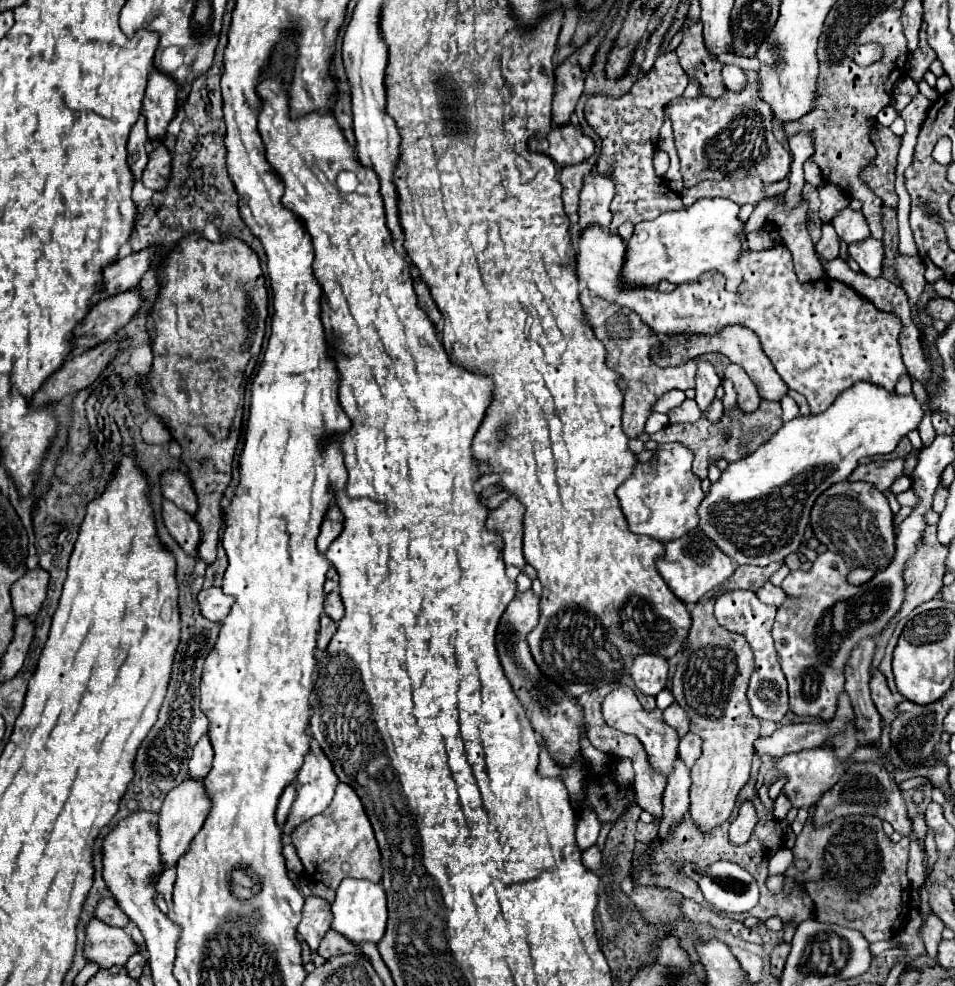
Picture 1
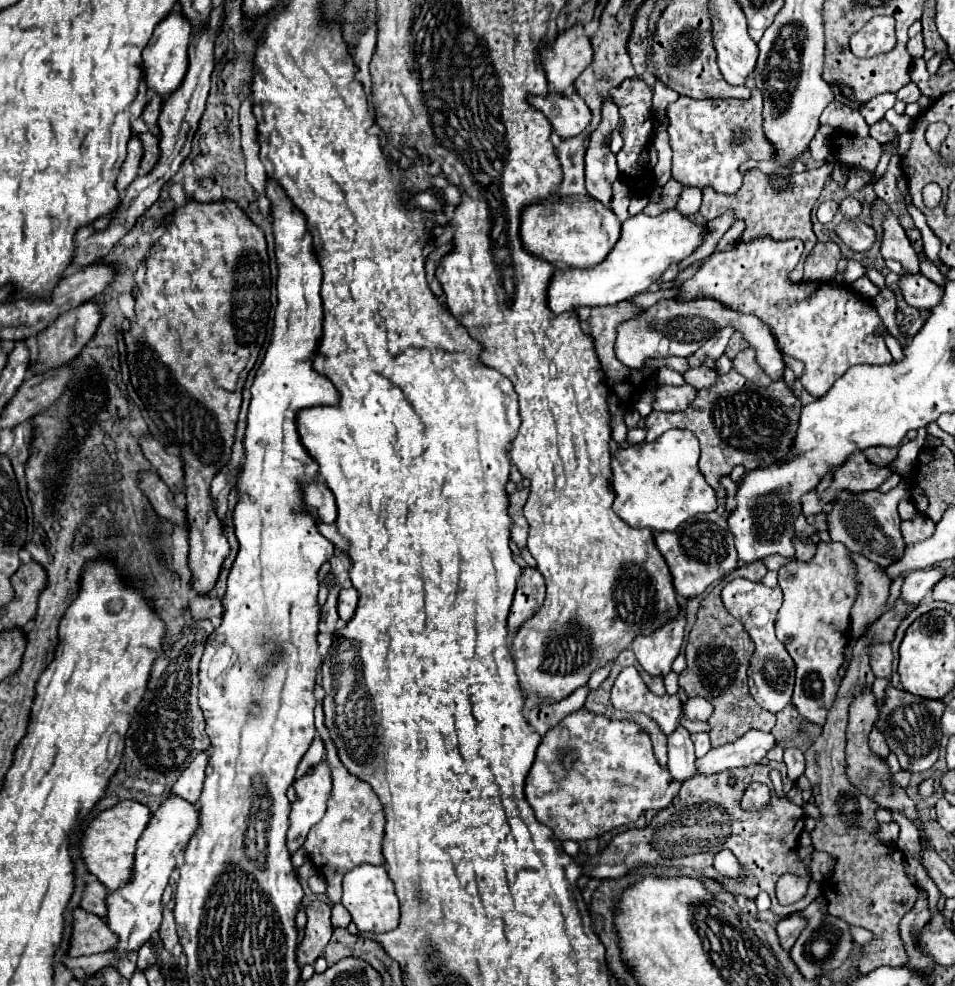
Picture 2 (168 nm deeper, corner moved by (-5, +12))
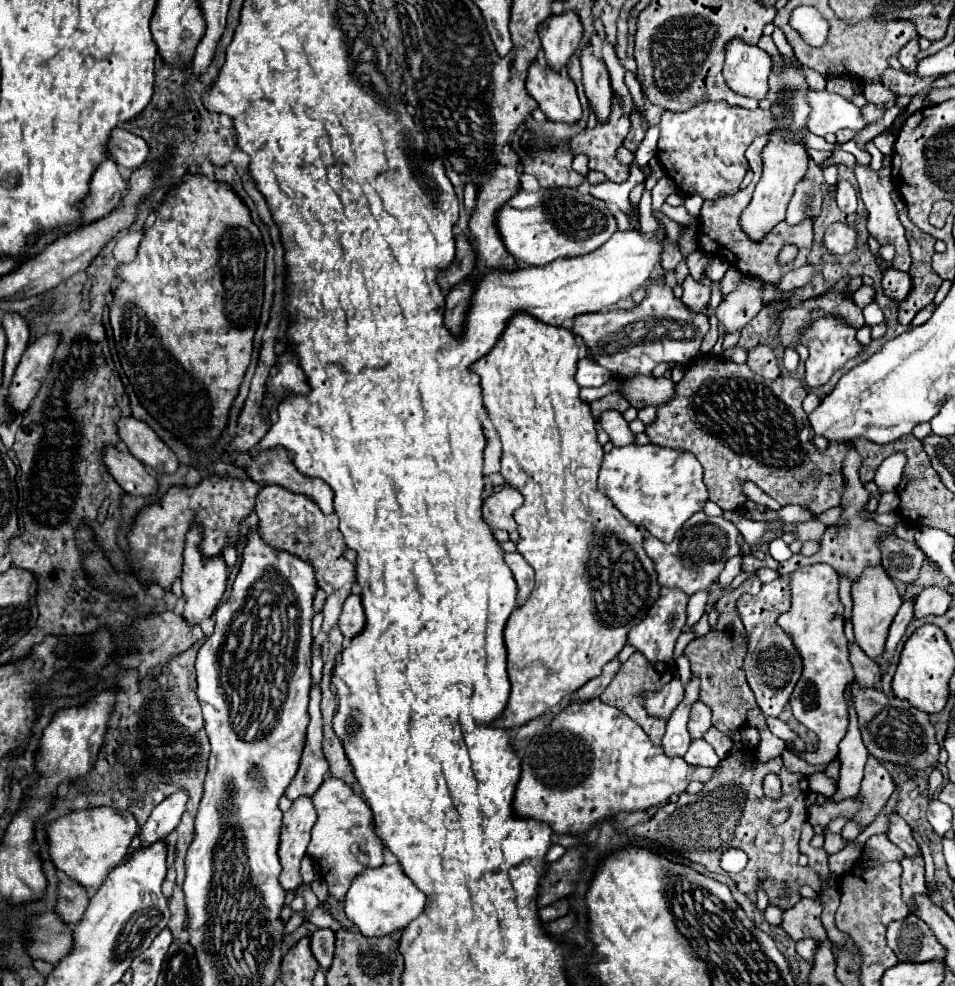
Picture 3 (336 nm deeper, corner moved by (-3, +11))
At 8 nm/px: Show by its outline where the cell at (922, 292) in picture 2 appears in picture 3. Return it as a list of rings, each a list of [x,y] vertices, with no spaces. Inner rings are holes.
[[[888,269],[884,271],[884,277],[882,277],[882,287],[884,287],[884,293],[894,299],[894,301],[904,301],[908,295],[910,295],[910,289],[912,289],[912,277],[902,273],[902,271],[896,271],[896,269]]]

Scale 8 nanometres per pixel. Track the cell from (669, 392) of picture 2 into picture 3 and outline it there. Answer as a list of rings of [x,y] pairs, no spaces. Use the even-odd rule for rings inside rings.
[[[634,377],[626,379],[620,387],[632,407],[644,409],[648,405],[662,407],[676,393],[676,383],[664,377]]]

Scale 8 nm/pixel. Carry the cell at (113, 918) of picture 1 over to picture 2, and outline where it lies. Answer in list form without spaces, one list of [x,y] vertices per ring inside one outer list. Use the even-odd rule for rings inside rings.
[[[90,880],[84,888],[84,894],[82,894],[82,902],[80,902],[80,908],[84,908],[86,912],[90,914],[96,914],[96,916],[106,916],[106,906],[104,906],[104,900],[106,900],[106,894],[108,890],[98,882],[98,880]]]

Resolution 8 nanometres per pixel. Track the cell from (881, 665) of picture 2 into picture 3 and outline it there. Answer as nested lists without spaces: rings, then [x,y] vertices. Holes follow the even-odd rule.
[[[868,567],[864,575],[852,585],[852,599],[854,599],[854,611],[852,611],[852,625],[856,635],[856,645],[872,659],[878,659],[884,653],[888,627],[896,615],[896,611],[902,605],[902,597],[896,591],[894,581],[886,575],[886,571],[878,567]]]

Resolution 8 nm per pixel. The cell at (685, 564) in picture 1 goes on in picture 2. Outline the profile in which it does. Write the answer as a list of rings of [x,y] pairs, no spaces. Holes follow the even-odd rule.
[[[722,508],[708,512],[708,514],[698,514],[694,518],[688,518],[678,530],[674,530],[674,534],[670,534],[670,532],[654,534],[654,542],[670,568],[676,594],[680,594],[684,598],[700,596],[716,580],[730,574],[738,566],[734,536],[728,528],[726,514]]]

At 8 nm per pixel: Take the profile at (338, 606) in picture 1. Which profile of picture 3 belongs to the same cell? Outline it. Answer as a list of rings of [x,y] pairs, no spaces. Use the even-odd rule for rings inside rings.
[[[350,595],[344,603],[344,611],[340,615],[338,627],[342,631],[342,635],[346,639],[352,639],[354,635],[358,635],[364,627],[364,611],[362,611],[362,603],[360,603],[360,595]]]

